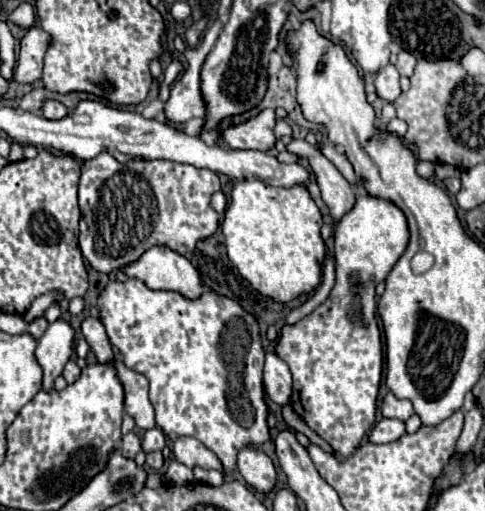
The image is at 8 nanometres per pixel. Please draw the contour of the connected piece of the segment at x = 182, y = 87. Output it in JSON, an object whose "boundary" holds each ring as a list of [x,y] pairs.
{"boundary":[[[216,19],[212,27],[206,31],[202,45],[196,49],[188,49],[184,53],[190,65],[182,75],[182,79],[174,83],[174,87],[170,89],[170,97],[164,103],[164,113],[170,123],[178,125],[194,117],[204,117],[204,101],[200,93],[200,69],[204,63],[204,55],[208,55],[210,49],[214,47],[220,29],[222,29],[222,21]]]}

